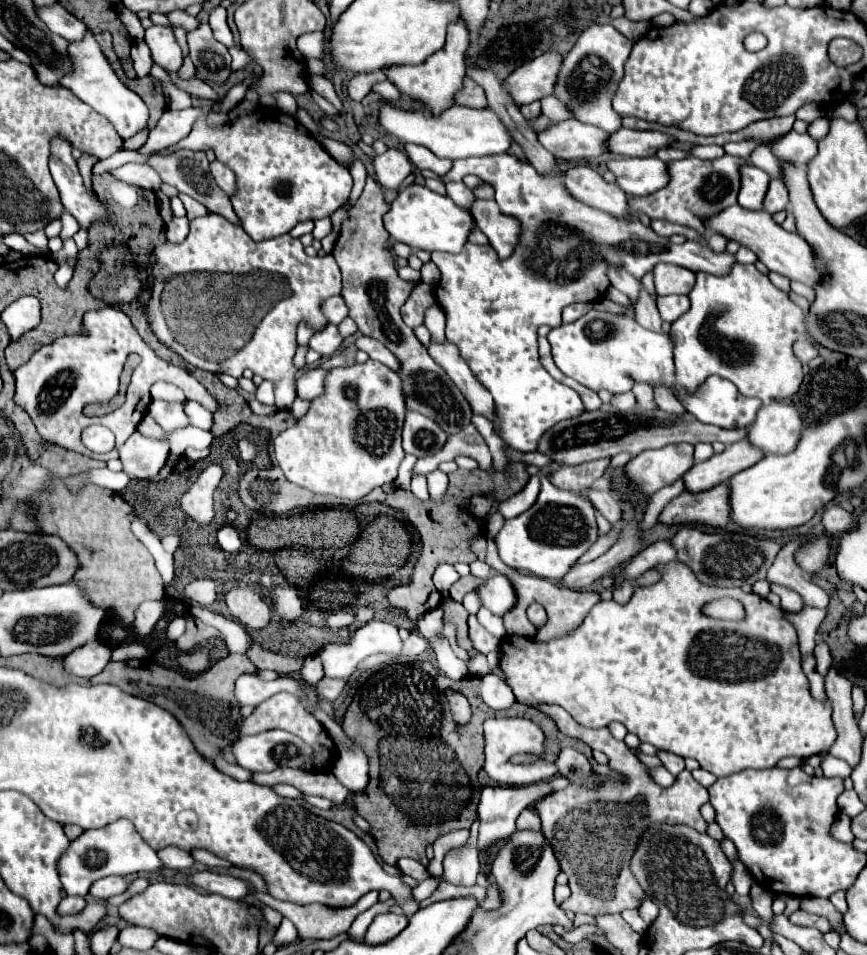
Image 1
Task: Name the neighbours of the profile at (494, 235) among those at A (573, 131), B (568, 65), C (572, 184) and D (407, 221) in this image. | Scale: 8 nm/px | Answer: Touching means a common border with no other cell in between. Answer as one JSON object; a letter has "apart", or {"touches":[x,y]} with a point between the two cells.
{"A":"apart","B":"apart","C":"apart","D":{"touches":[473,217]}}

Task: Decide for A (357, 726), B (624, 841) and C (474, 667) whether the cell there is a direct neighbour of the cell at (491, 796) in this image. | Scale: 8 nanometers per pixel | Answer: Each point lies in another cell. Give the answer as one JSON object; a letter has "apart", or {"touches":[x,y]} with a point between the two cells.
{"A":{"touches":[478,803]},"B":{"touches":[543,798]},"C":"apart"}

